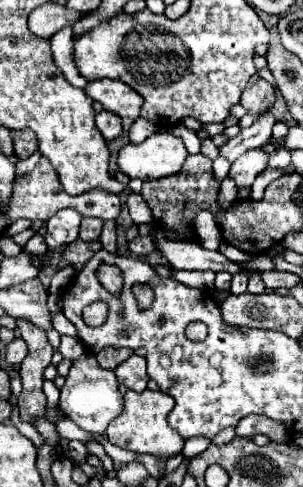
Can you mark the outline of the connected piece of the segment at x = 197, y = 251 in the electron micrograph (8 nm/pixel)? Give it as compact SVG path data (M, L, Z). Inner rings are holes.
M155 232L155 236L159 236L159 250L167 256L171 266L177 270L211 270L211 272L225 270L231 274L241 270L237 264L229 262L221 252L205 250L195 240L173 242L167 240L161 232Z

